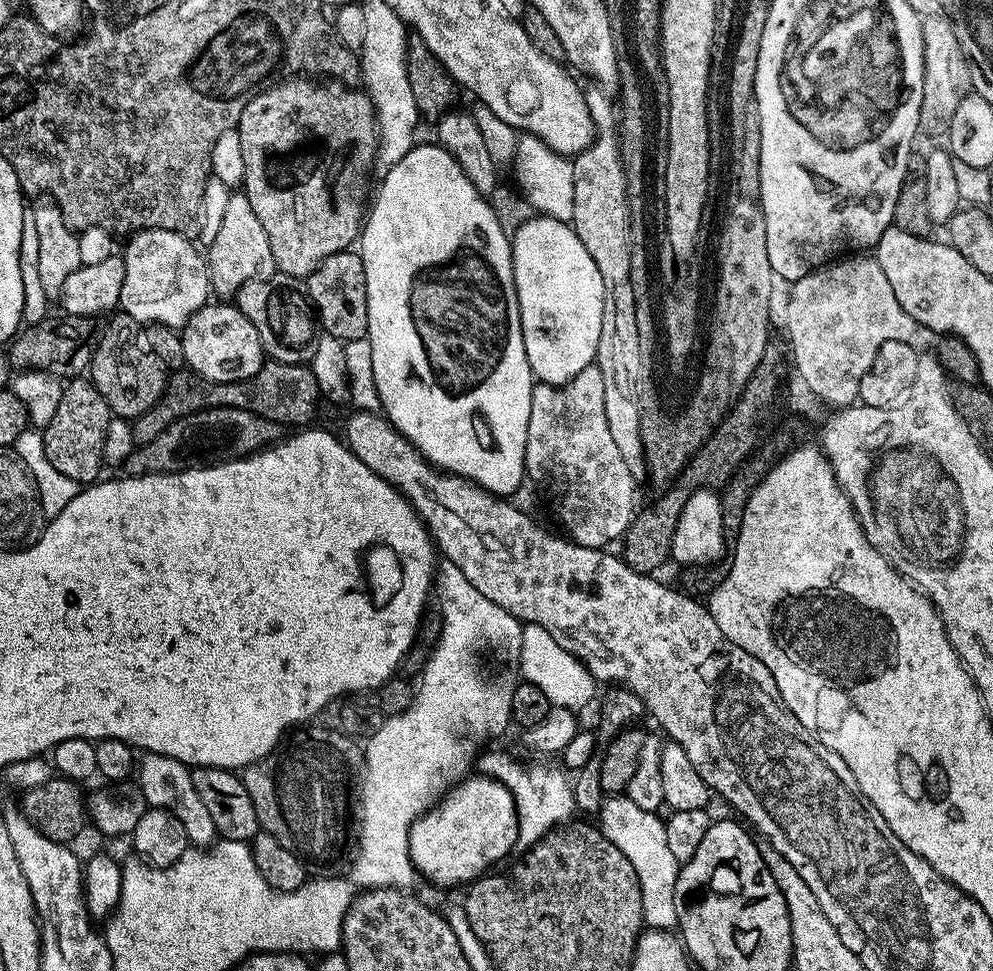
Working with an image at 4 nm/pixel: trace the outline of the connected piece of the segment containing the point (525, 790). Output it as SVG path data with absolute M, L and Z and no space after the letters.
M492 752L488 761L477 759L474 768L477 773L487 773L493 780L500 780L510 790L516 803L518 841L521 845L537 844L547 832L567 825L573 819L572 812L574 813L576 803L572 797L572 784L564 781L565 773L559 767L556 769L548 764L519 764L504 752Z

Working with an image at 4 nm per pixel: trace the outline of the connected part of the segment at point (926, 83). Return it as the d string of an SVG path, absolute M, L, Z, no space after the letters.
M924 16L921 19L922 46L924 47L924 77L922 78L922 110L920 111L919 131L928 136L947 137L950 122L954 122L954 113L962 98L970 94L968 88L972 84L973 69L964 55L958 42L958 34L954 34L954 26L945 16Z

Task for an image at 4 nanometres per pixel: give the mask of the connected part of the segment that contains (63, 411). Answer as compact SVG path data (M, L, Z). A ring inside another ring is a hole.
M69 379L64 384L62 399L58 401L58 410L54 414L54 418L42 432L46 458L50 458L50 466L54 466L54 470L59 470L61 474L66 474L66 478L74 478L76 483L81 486L99 481L102 476L100 468L105 467L102 442L106 439L106 426L113 418L112 411L106 406L102 394L98 394L98 390L92 385L91 379Z

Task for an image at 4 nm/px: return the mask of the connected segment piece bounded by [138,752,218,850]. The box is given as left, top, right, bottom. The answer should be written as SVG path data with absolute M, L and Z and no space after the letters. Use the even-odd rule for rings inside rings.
M150 752L139 757L138 776L139 772L138 787L148 808L161 808L174 814L174 818L182 822L182 830L186 830L189 845L203 850L216 843L218 833L214 826L214 818L210 818L202 798L198 798L198 790L194 790L189 765L178 762L166 754Z

